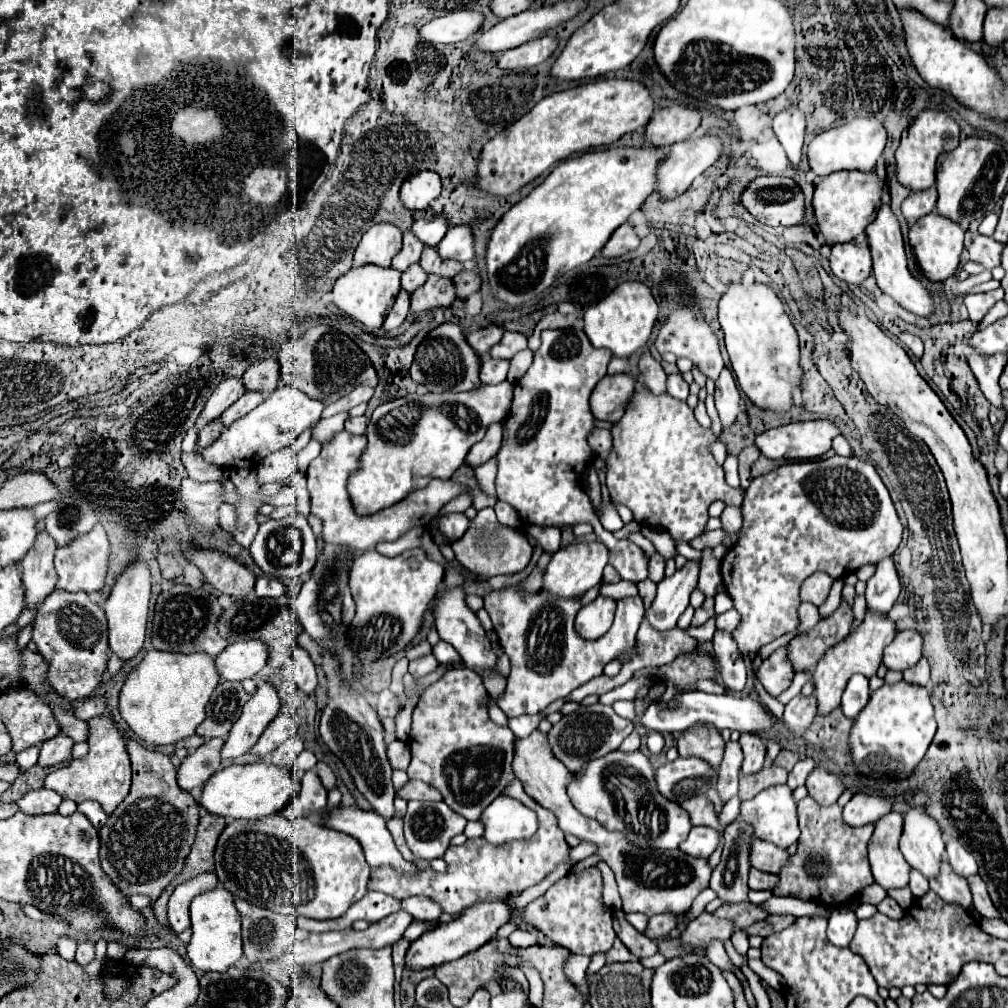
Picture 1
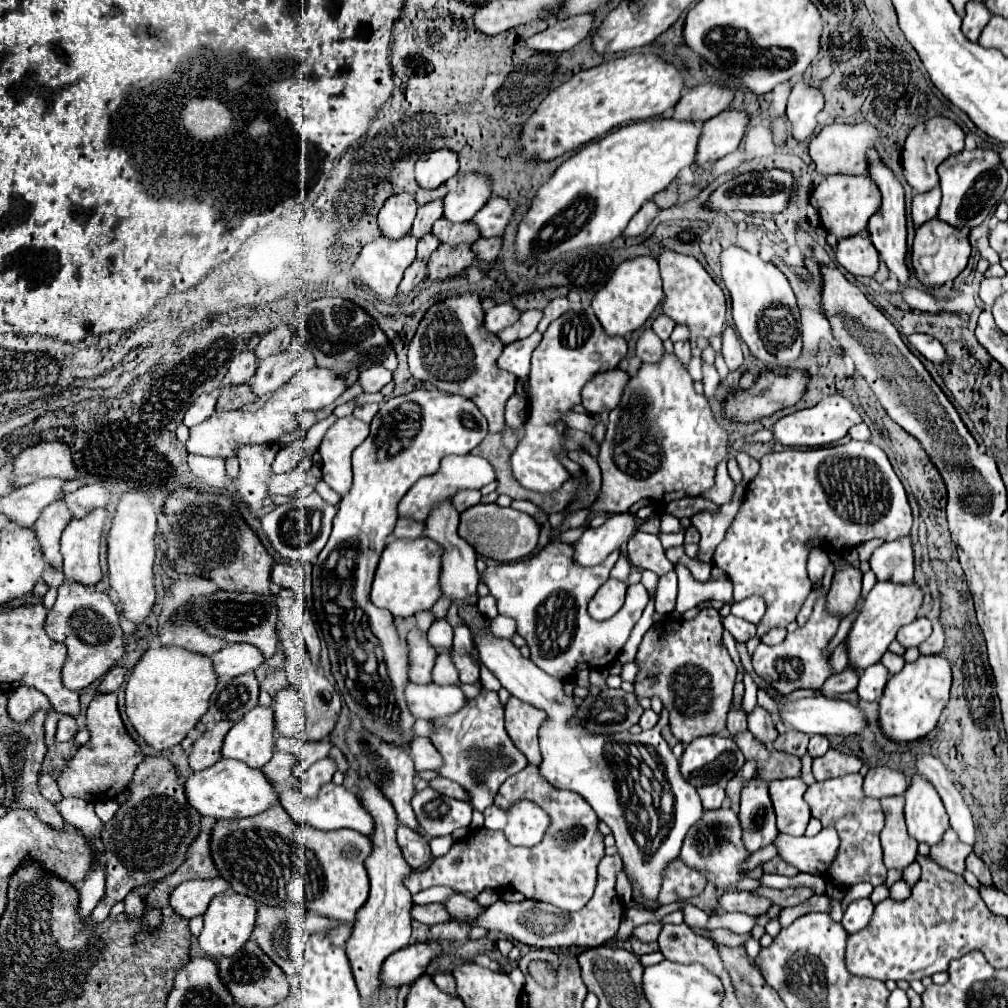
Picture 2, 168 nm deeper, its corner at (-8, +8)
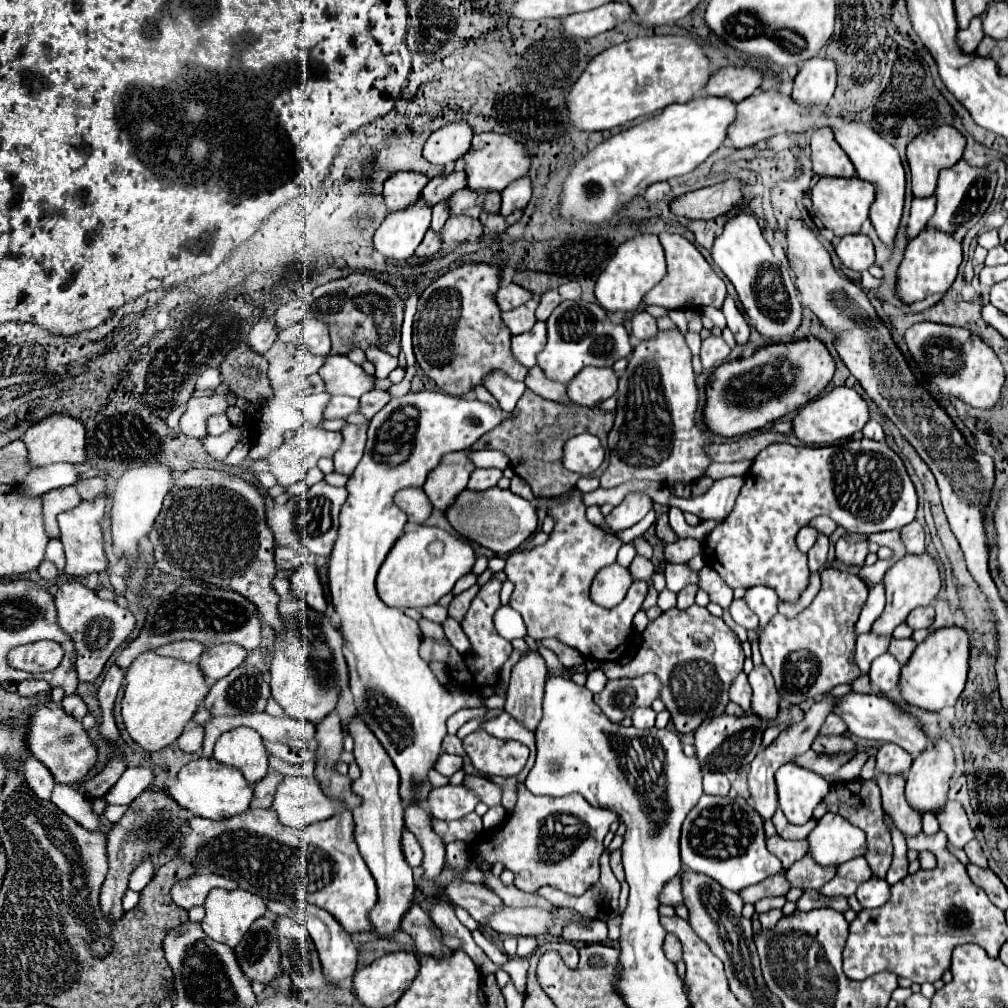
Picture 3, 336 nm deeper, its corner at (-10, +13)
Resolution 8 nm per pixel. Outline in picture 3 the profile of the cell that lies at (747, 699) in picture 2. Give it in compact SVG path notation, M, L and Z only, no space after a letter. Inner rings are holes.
M752 587L746 591L748 607L760 617L760 627L756 631L756 635L760 635L760 631L768 625L768 621L776 615L776 605L778 605L778 595L770 589L770 587Z

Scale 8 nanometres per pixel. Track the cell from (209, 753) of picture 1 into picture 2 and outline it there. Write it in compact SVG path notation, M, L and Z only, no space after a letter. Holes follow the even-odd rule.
M222 720L218 724L214 724L208 732L204 732L192 746L192 752L190 752L190 768L194 772L198 770L204 770L208 768L210 764L218 762L220 760L220 752L222 752L222 742L224 742L224 736L228 734L232 722L228 720Z

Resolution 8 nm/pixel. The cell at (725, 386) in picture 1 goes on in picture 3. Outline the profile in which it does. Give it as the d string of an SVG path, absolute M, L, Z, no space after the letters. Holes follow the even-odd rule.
M730 295L726 297L726 301L722 305L722 313L726 315L728 327L732 329L734 337L736 337L736 343L746 343L748 335L750 335L750 325L746 321L746 317L740 313L740 309L736 307L736 301Z

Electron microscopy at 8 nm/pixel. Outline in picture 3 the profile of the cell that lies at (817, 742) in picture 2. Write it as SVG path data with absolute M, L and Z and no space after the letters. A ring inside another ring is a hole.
M830 713L828 719L824 721L820 733L822 733L822 735L842 735L842 733L846 733L846 729L848 729L848 727L844 727L844 721L840 719L840 715Z

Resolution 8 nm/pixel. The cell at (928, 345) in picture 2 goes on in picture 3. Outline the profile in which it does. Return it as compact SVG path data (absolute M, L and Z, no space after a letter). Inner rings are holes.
M916 323L912 325L904 335L906 347L914 361L920 365L920 369L932 377L926 377L928 383L938 387L940 395L956 397L970 407L976 409L992 409L1002 393L1004 385L1004 367L996 353L974 333L964 327L948 327L942 323ZM960 345L960 355L958 355ZM960 359L960 361L958 361Z

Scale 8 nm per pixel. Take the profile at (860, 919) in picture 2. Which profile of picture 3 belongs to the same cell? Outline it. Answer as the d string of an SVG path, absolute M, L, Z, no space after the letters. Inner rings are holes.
M872 875L868 881L860 883L856 895L864 909L882 907L890 899L890 885L886 879L876 879L876 875Z

